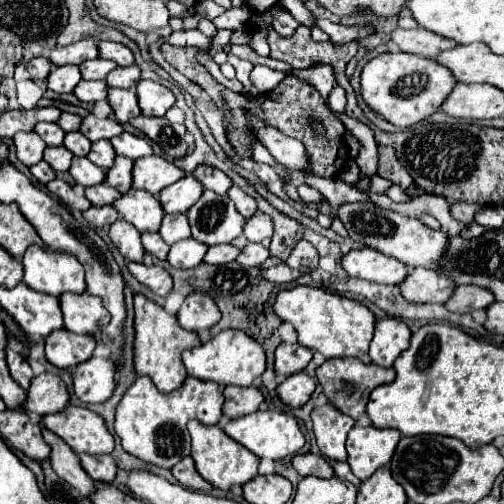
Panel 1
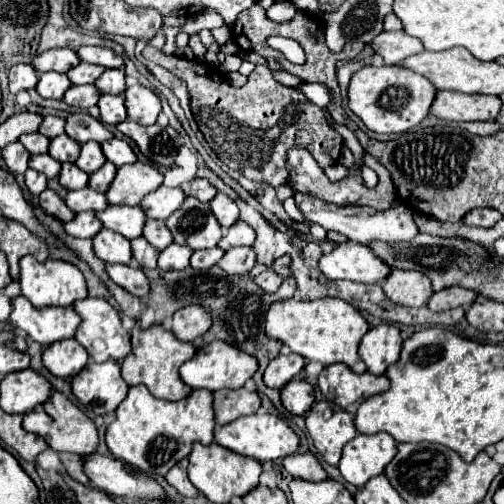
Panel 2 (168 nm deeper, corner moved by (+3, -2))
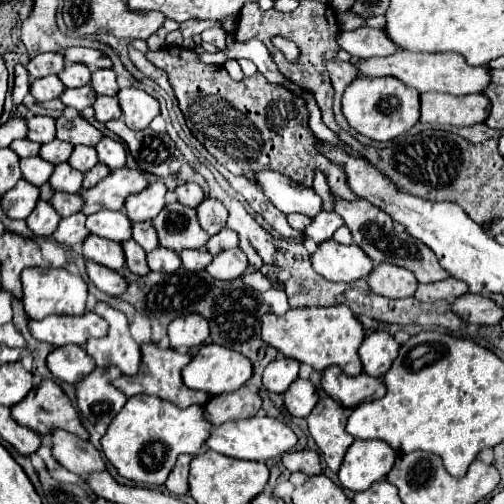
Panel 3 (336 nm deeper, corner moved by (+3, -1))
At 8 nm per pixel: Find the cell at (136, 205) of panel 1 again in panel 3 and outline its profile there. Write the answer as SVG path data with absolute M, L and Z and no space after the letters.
M98 211L86 219L86 229L92 235L116 243L130 239L130 225L130 219L122 211Z

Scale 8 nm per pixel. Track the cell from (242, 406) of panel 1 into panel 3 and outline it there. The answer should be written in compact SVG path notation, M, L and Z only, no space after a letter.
M240 387L234 393L222 393L212 397L204 409L208 421L218 427L226 421L254 417L260 411L260 407L262 407L260 395L248 391L246 387Z

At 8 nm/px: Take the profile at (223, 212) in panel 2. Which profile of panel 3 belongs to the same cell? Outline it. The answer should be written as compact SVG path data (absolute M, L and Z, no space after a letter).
M206 197L198 207L196 207L198 223L208 235L216 235L224 225L226 225L226 207L216 201Z

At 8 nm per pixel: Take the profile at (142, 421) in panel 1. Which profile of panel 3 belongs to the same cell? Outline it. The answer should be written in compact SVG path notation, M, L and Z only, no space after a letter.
M134 395L110 423L102 437L102 451L124 479L144 485L164 485L176 457L180 453L196 455L210 437L210 431L212 423L204 417L200 405L178 409L174 403L150 395Z

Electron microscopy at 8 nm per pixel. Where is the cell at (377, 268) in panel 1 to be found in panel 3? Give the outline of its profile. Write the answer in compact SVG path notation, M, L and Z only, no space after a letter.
M334 239L322 241L316 253L310 255L310 263L324 279L346 283L366 277L366 273L374 267L358 245L340 245Z

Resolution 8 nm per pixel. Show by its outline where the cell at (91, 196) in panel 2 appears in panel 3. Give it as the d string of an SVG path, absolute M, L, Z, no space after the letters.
M56 191L50 199L50 205L56 209L56 213L60 217L70 217L74 213L80 211L82 207L82 199L80 199L80 193L78 195L70 195L70 193L60 193Z

